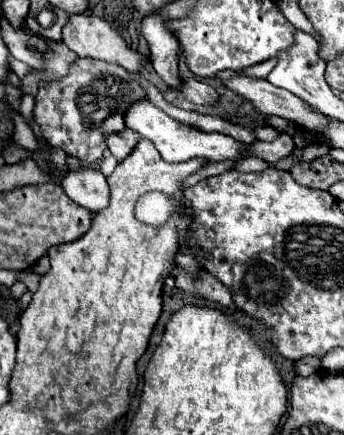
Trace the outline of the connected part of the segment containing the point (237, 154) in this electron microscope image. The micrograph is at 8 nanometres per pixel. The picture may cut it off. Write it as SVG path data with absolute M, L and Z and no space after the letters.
M139 101L139 103L131 105L131 109L125 113L125 125L129 129L137 131L141 137L149 139L157 147L161 157L165 161L169 161L169 163L187 161L191 157L199 157L199 159L205 159L205 161L237 161L237 159L249 157L249 149L251 149L251 145L235 141L229 135L205 133L205 131L201 131L197 127L183 125L183 123L171 119L161 109L157 109L151 101Z

